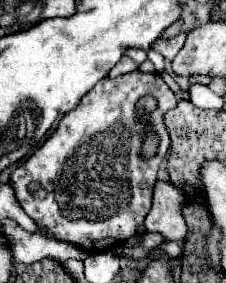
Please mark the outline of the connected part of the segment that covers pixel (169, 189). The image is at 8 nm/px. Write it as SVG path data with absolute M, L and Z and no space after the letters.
M157 180L153 188L153 206L145 218L147 232L157 232L165 242L181 242L187 234L187 224L183 218L183 204L189 196L169 180Z

